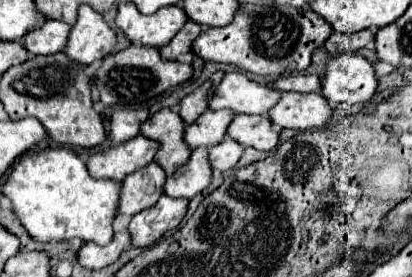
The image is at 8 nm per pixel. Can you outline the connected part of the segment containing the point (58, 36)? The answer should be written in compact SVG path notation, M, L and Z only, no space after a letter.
M48 20L42 24L42 28L36 28L34 32L26 34L22 38L22 44L30 56L48 56L62 52L66 46L66 36L70 32L70 26L62 20Z

